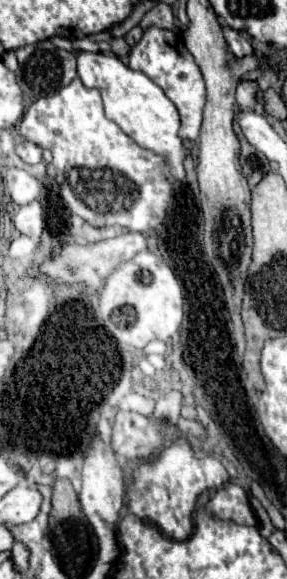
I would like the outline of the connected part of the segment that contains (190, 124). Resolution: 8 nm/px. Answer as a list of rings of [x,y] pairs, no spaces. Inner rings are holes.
[[[161,28],[145,30],[141,42],[135,48],[131,48],[131,52],[129,52],[129,68],[139,70],[145,76],[149,76],[165,92],[165,96],[177,106],[179,116],[181,116],[179,138],[183,142],[187,142],[187,140],[193,142],[199,136],[199,128],[201,128],[203,76],[201,76],[201,70],[195,64],[193,56],[183,46],[181,38],[175,36],[173,32],[161,30]]]

